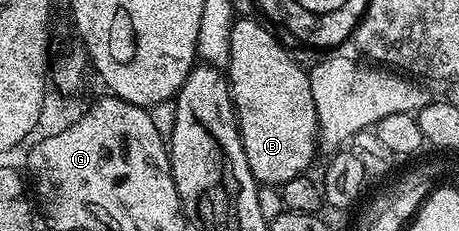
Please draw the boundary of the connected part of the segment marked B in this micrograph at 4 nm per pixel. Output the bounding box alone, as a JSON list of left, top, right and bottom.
[227,17,319,187]

